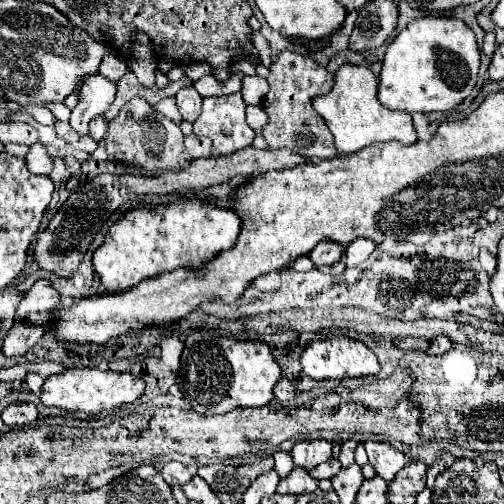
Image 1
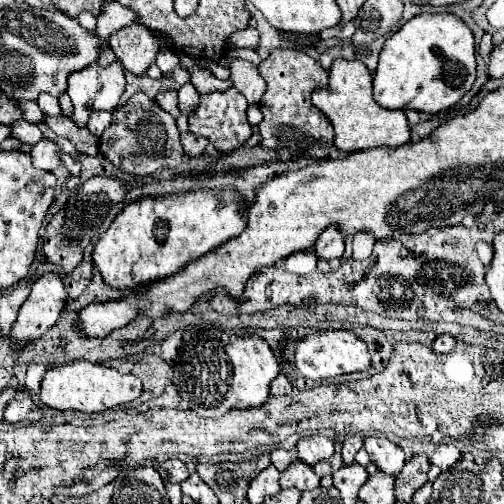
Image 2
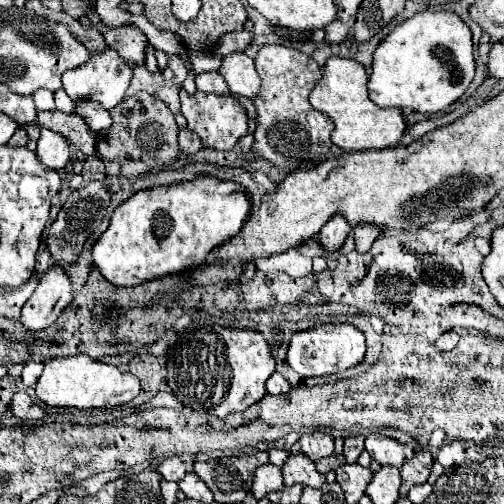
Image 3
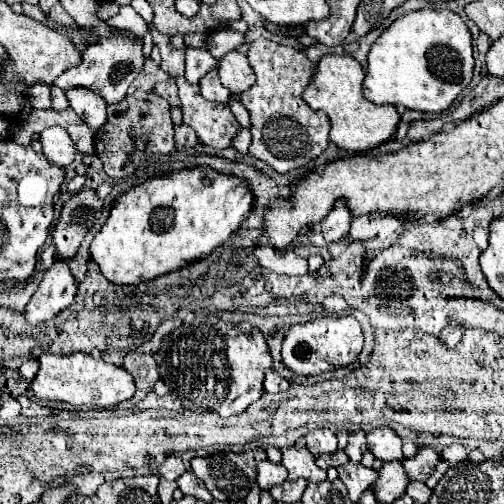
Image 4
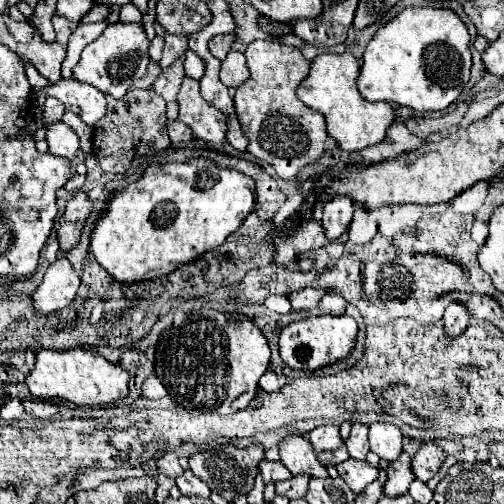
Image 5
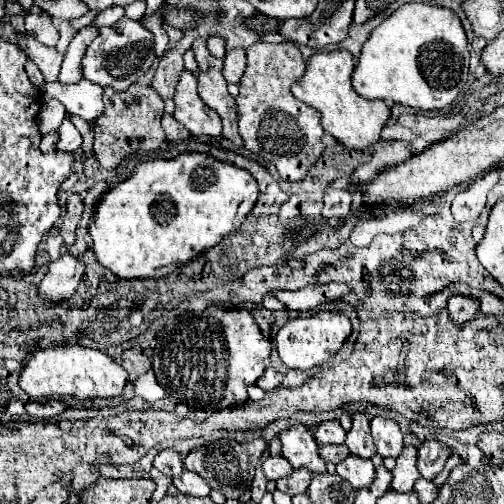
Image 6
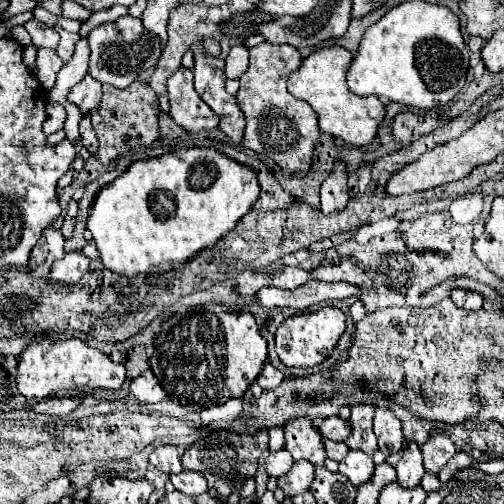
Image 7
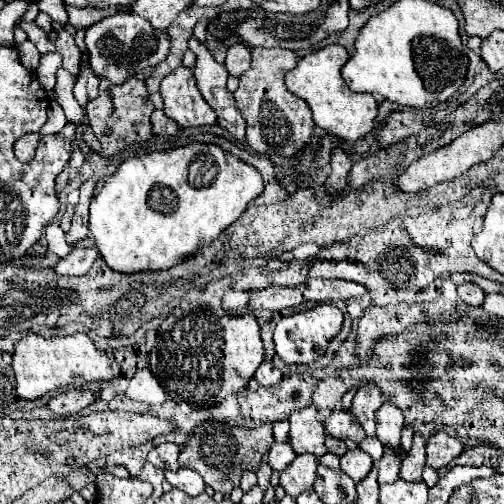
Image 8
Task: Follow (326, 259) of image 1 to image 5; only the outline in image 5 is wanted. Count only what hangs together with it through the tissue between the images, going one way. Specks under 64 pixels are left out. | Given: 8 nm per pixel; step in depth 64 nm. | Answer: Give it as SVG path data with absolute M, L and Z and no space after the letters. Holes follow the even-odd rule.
M334 196L324 204L324 216L322 216L322 226L326 230L326 236L330 240L342 236L352 220L354 208L352 208L352 198L350 196Z

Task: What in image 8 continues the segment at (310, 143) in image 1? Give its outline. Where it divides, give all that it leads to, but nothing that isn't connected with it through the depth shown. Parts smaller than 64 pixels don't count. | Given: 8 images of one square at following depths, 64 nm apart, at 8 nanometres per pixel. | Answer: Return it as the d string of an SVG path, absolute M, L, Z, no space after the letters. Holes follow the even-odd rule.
M254 48L252 54L254 68L240 76L240 86L234 92L236 106L248 124L244 140L258 154L292 158L304 144L308 144L314 126L308 104L284 86L284 72L294 68L298 58L292 50L284 48Z

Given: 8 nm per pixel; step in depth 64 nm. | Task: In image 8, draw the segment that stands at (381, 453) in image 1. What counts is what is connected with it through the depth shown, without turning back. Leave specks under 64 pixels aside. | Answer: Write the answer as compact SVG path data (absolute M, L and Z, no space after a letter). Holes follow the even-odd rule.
M384 402L376 410L376 436L382 440L382 444L398 446L400 444L400 430L404 428L402 410L396 408L390 402Z

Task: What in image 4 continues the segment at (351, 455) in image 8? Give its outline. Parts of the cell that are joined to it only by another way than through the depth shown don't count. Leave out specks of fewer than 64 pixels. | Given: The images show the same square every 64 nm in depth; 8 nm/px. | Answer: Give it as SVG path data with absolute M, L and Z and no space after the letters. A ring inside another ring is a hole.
M350 460L336 470L338 470L338 478L348 488L348 494L350 494L352 502L358 502L360 494L366 488L370 488L376 482L376 476L378 476L378 472L374 468L366 468L362 464L356 464L356 462L350 462Z

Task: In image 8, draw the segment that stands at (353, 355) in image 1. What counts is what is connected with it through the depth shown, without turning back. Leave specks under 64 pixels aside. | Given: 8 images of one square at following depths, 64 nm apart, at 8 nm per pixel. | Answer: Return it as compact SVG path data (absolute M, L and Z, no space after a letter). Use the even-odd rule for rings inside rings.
M318 304L312 310L304 310L304 312L298 312L298 314L284 316L276 324L276 330L274 330L274 344L276 344L278 356L286 364L314 362L318 356L324 354L332 336L336 336L340 332L342 320L344 320L344 314L340 312L340 308L336 308L332 304Z

